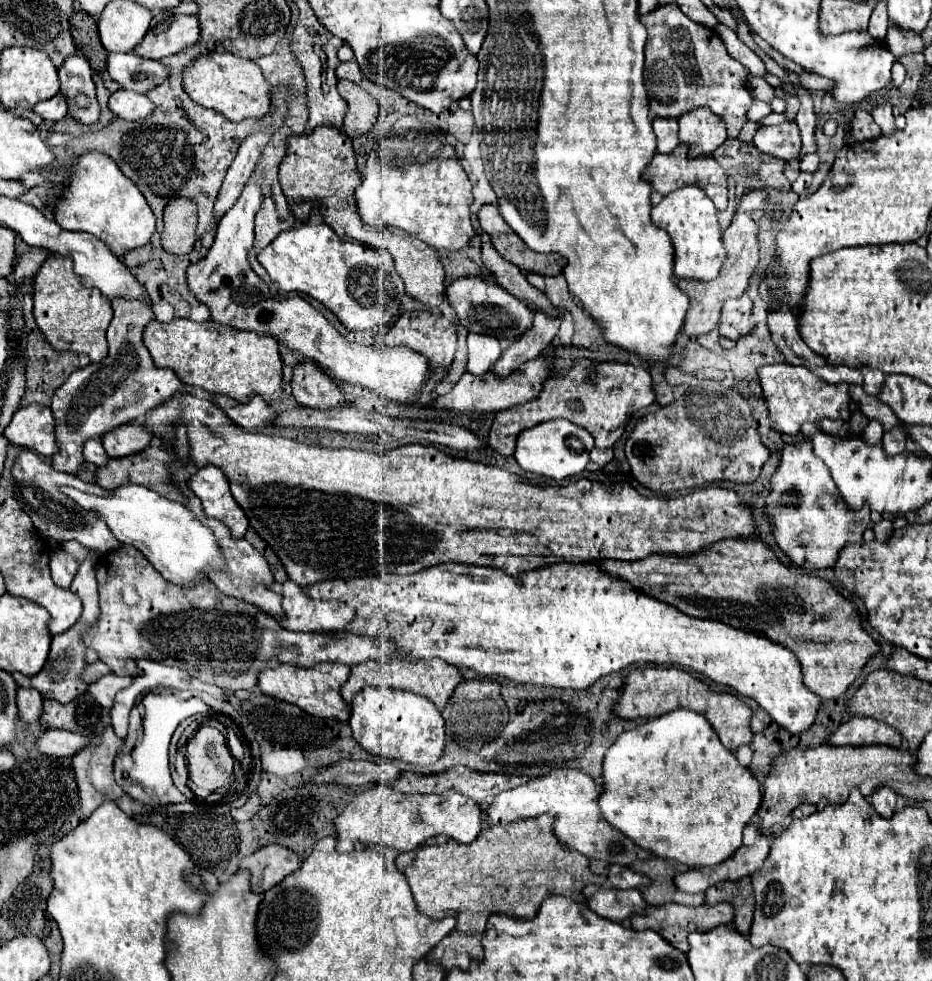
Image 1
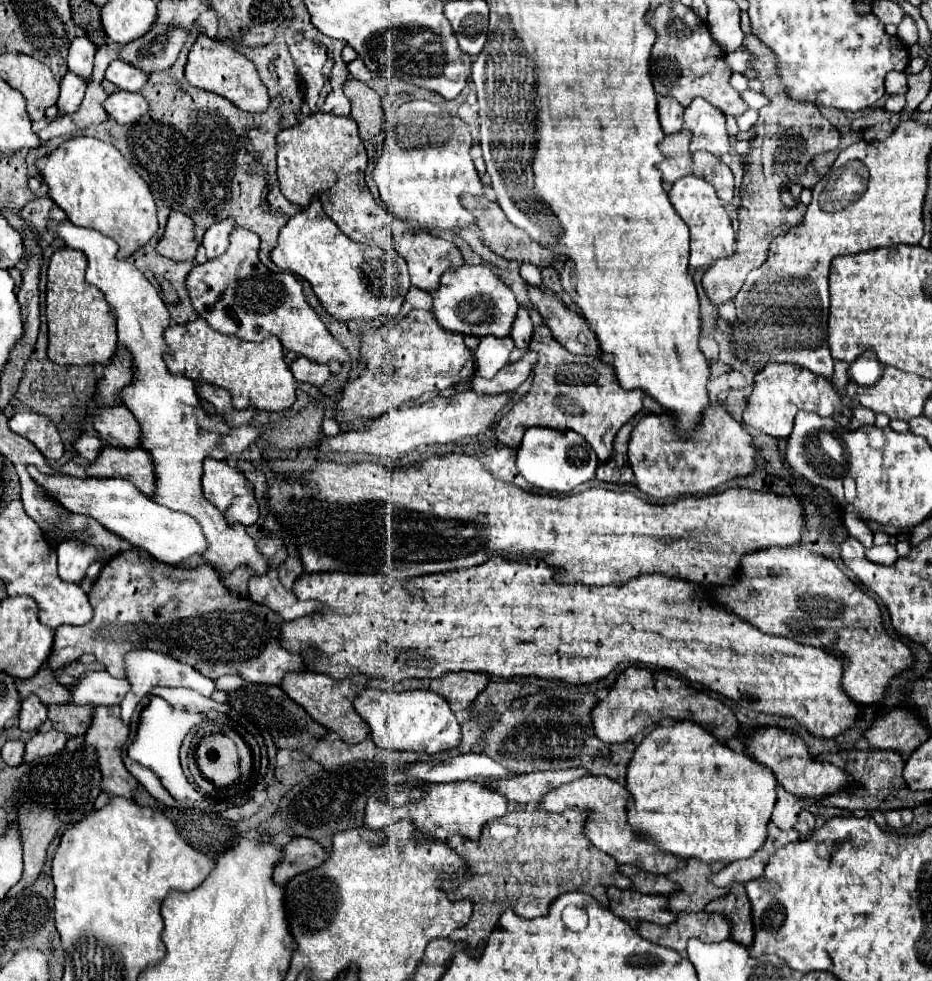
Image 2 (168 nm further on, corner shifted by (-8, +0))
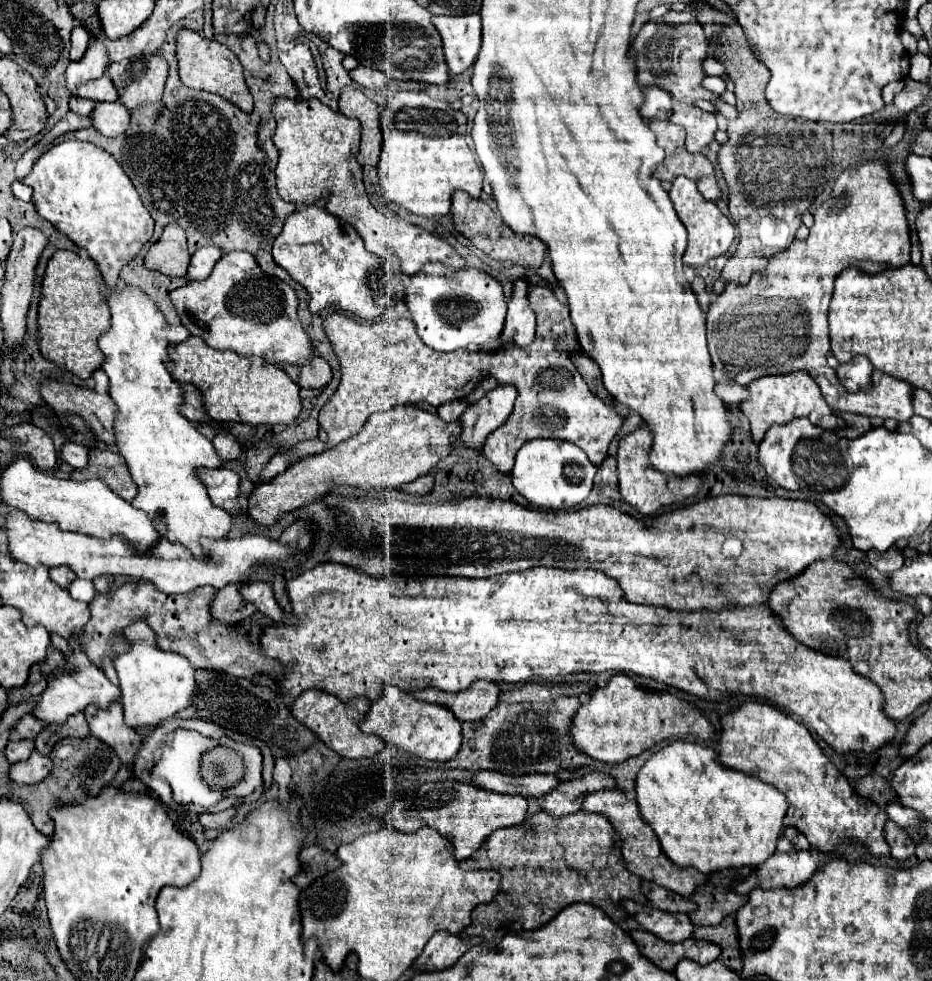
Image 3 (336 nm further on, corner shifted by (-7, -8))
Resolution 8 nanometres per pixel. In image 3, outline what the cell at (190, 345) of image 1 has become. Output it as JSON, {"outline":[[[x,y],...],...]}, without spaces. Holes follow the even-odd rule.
{"outline":[[[190,337],[184,343],[170,345],[166,369],[170,369],[170,375],[176,381],[192,383],[200,389],[206,413],[218,423],[292,423],[302,411],[298,395],[300,387],[282,371],[282,367],[270,365],[262,359],[242,359],[234,351],[210,349],[200,337]]]}

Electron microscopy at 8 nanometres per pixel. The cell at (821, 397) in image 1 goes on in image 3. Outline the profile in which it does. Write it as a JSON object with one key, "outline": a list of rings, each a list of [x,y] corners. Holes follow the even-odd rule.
{"outline":[[[794,371],[788,375],[770,375],[770,377],[756,379],[748,385],[748,393],[750,393],[750,397],[740,403],[740,411],[748,417],[752,439],[756,443],[760,443],[764,439],[770,425],[790,423],[792,419],[798,419],[798,417],[808,417],[812,425],[822,427],[826,431],[836,429],[838,417],[832,413],[832,409],[826,405],[826,401],[822,401],[818,385],[814,385],[814,379],[806,371]]]}

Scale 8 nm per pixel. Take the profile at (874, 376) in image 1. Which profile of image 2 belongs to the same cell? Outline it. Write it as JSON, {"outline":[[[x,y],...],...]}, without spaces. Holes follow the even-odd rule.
{"outline":[[[875,353],[871,355],[861,355],[855,363],[851,363],[849,367],[849,379],[855,381],[857,385],[875,385],[875,381],[881,375],[881,363],[875,357]]]}

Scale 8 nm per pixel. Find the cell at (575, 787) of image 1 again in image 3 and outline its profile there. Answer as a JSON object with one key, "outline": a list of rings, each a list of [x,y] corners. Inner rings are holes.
{"outline":[[[606,789],[606,791],[598,791],[598,793],[590,793],[590,797],[586,797],[586,803],[582,803],[582,809],[584,811],[596,811],[596,813],[602,813],[610,819],[610,823],[614,825],[618,837],[622,839],[622,857],[626,861],[626,867],[628,871],[636,873],[638,877],[642,879],[648,879],[648,881],[654,881],[656,885],[662,885],[682,897],[690,897],[694,895],[696,887],[708,883],[708,877],[704,881],[704,875],[698,873],[696,869],[684,869],[684,867],[678,867],[674,865],[664,853],[662,853],[662,847],[658,847],[658,837],[656,833],[644,823],[642,815],[640,815],[640,809],[636,805],[636,801],[628,801],[626,795],[618,789]]]}

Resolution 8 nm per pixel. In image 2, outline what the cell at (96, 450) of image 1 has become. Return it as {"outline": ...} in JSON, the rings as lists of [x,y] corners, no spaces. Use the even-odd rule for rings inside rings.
{"outline":[[[83,433],[77,441],[75,441],[75,451],[81,455],[81,457],[85,457],[87,461],[95,461],[97,459],[97,455],[101,453],[101,441],[95,437],[95,435],[87,435],[87,433]]]}

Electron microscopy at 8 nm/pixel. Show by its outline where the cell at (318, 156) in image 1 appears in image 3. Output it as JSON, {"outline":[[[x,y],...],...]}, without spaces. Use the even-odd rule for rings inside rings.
{"outline":[[[280,97],[274,103],[272,113],[278,123],[272,139],[280,153],[276,167],[276,183],[278,183],[278,193],[284,201],[308,205],[312,201],[326,199],[328,211],[332,211],[338,219],[358,227],[368,251],[378,253],[378,243],[386,239],[386,245],[394,249],[394,253],[402,263],[402,271],[406,275],[418,273],[418,269],[426,261],[440,261],[444,265],[450,265],[452,269],[466,267],[466,261],[442,237],[418,225],[406,223],[400,217],[382,215],[370,203],[362,183],[362,167],[356,161],[358,143],[360,143],[360,123],[356,119],[348,119],[340,111],[332,111],[328,105],[322,105],[318,99],[300,101],[300,99]]]}

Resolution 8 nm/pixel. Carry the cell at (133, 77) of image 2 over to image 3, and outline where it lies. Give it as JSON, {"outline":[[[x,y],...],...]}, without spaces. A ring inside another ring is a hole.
{"outline":[[[102,75],[100,79],[86,81],[86,83],[78,85],[78,97],[92,99],[92,101],[118,101],[114,83],[106,75]]]}

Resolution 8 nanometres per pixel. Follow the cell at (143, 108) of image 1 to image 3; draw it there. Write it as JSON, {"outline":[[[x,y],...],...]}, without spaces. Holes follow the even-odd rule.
{"outline":[[[98,103],[92,111],[92,127],[104,137],[118,137],[130,123],[130,111],[120,103]]]}

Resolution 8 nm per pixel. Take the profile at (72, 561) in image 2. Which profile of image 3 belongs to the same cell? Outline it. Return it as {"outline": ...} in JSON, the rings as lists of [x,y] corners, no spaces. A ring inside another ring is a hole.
{"outline":[[[54,567],[54,569],[50,569],[50,579],[56,583],[56,585],[60,585],[60,587],[68,587],[76,577],[74,577],[74,573],[70,573],[70,569],[66,569],[66,567]]]}

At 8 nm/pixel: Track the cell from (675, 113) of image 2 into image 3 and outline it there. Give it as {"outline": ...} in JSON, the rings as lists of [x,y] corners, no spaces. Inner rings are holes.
{"outline":[[[656,85],[642,87],[642,105],[640,105],[640,115],[648,119],[668,119],[670,117],[670,105],[672,97],[658,89]]]}

